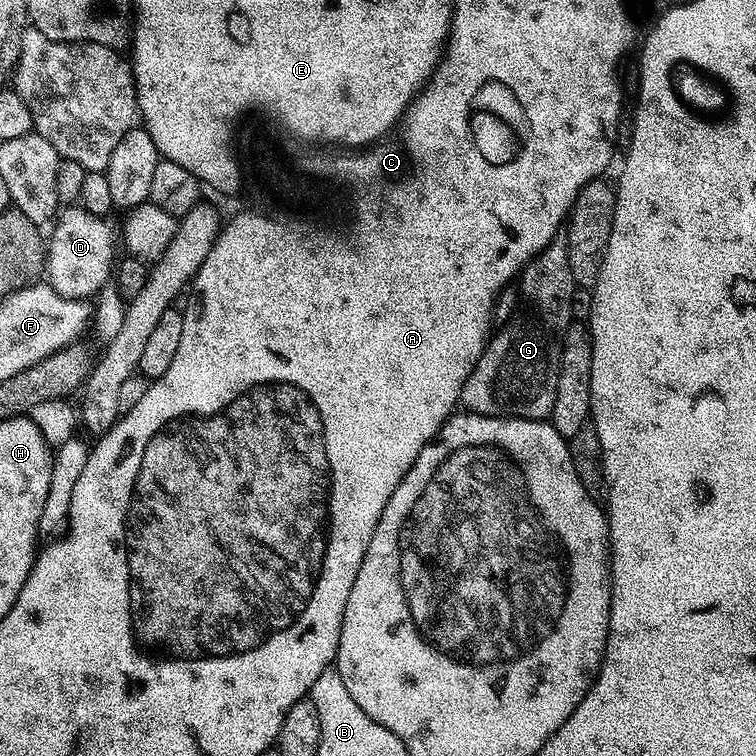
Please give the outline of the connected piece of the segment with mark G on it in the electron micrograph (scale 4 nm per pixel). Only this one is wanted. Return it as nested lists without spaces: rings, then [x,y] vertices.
[[[537,258],[524,265],[518,277],[520,308],[518,304],[518,311],[505,323],[509,324],[489,339],[470,378],[466,378],[460,404],[468,407],[469,413],[481,418],[514,420],[547,421],[551,417],[558,353],[562,333],[569,327],[568,319],[572,316],[574,285],[567,263],[543,264],[542,261]]]

